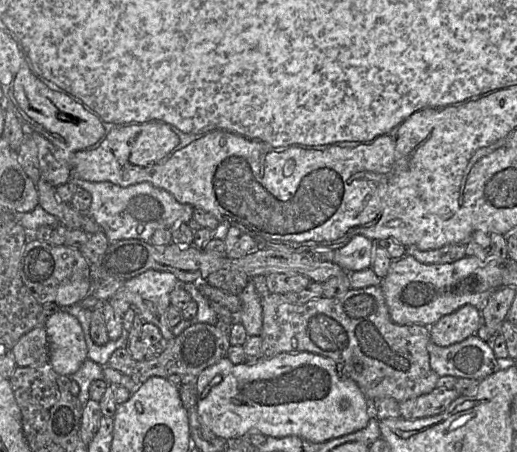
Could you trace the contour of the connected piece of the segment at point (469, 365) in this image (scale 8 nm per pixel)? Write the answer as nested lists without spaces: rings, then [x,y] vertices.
[[[473,334],[459,343],[448,347],[441,347],[431,340],[427,344],[431,369],[439,376],[453,376],[456,378],[468,378],[482,380],[483,378],[499,370],[497,358],[488,342]]]

